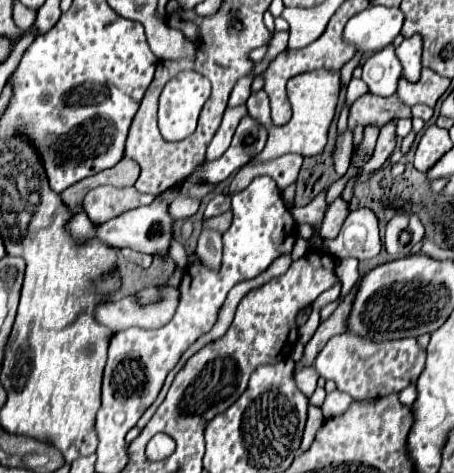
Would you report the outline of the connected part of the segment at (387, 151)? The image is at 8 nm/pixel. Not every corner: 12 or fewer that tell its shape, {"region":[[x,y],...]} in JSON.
{"region":[[396,120],[379,132],[373,158],[359,170],[373,172],[385,164],[397,146]]}

